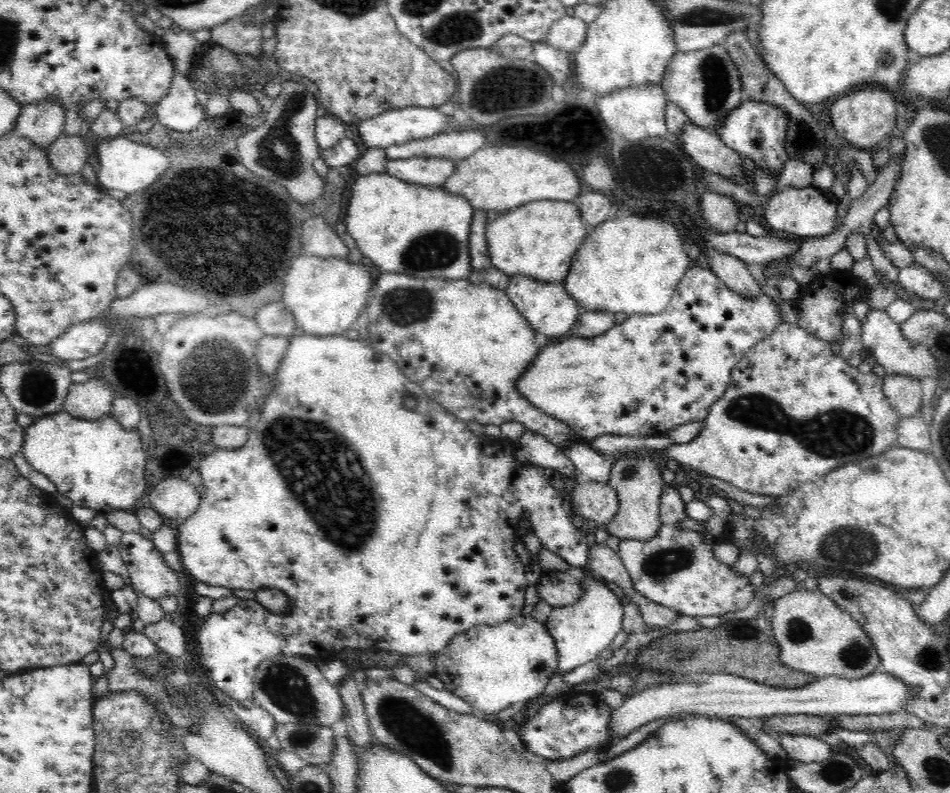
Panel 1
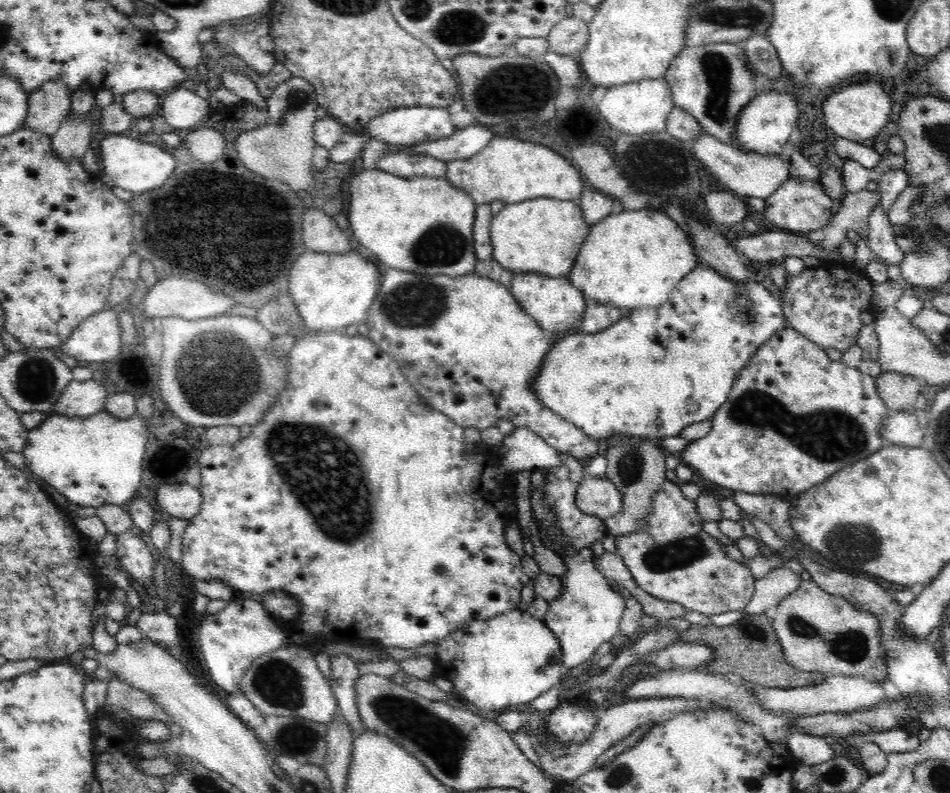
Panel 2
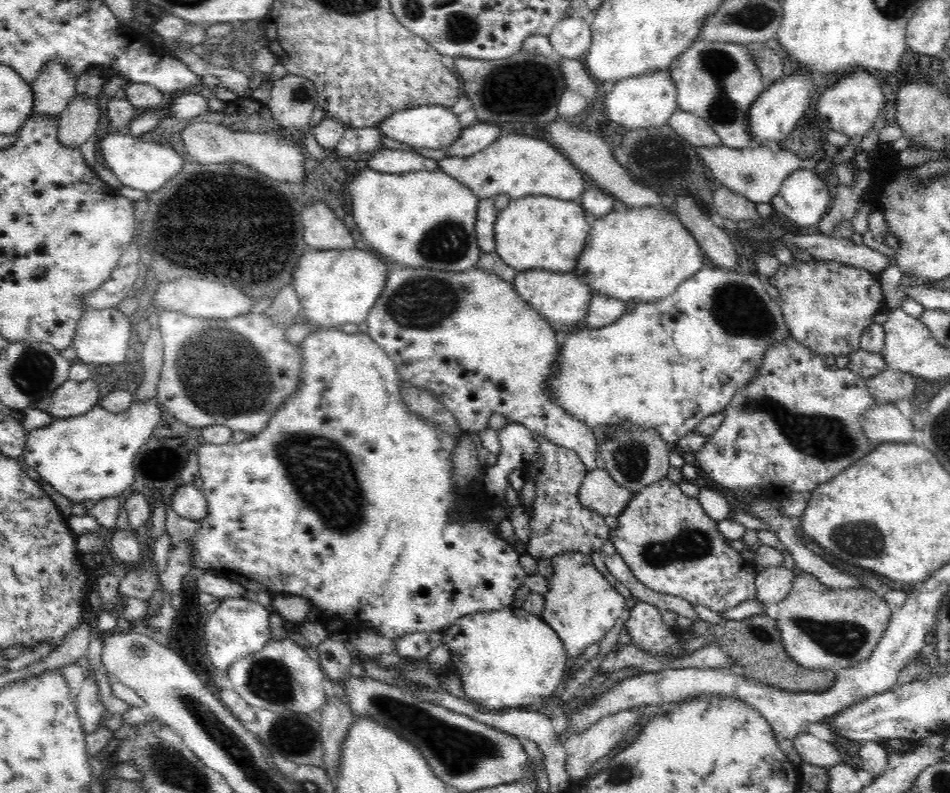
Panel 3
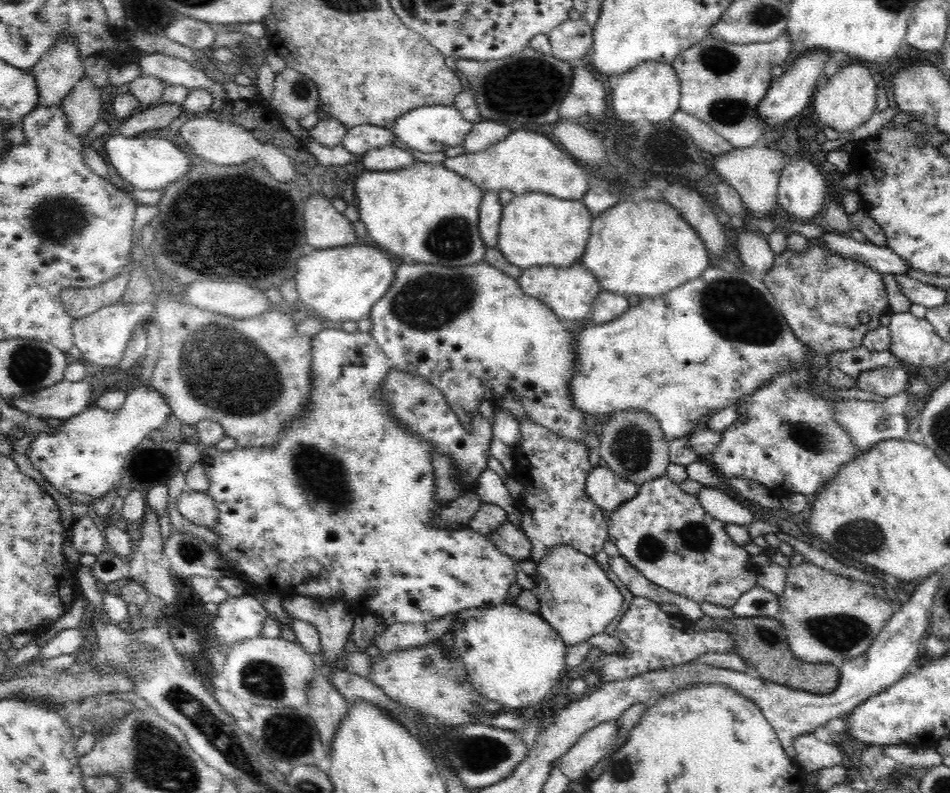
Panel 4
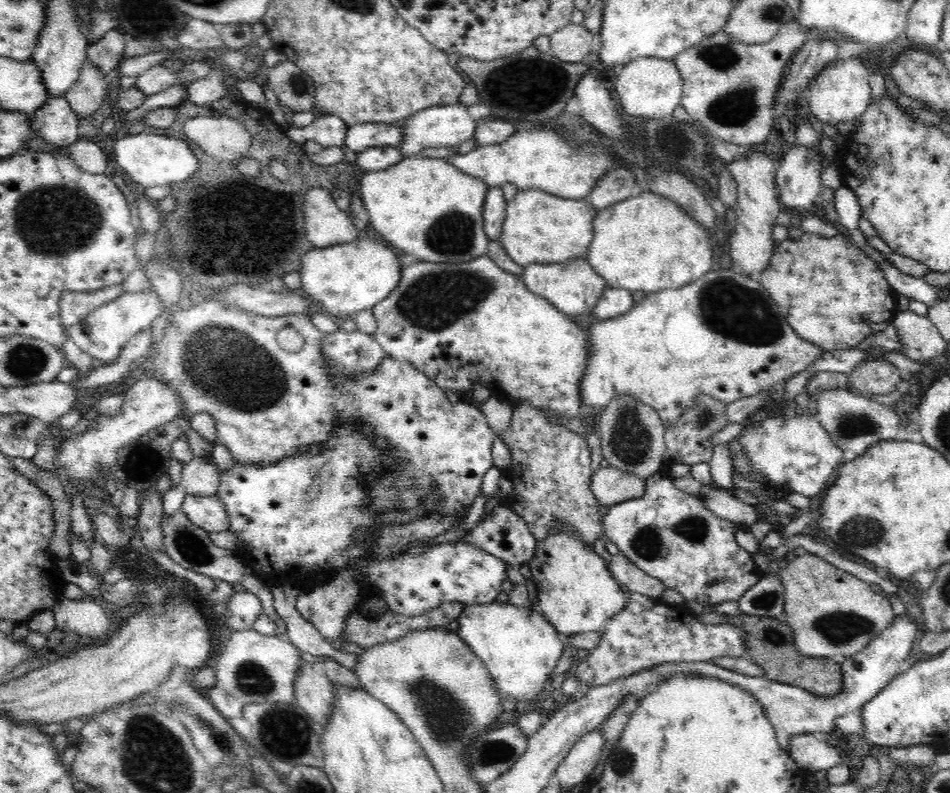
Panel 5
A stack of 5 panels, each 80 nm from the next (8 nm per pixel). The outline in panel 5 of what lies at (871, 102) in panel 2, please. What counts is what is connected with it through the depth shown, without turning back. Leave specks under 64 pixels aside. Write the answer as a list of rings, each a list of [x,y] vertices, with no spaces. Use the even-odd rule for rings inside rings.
[[[857,57],[845,61],[832,62],[824,66],[820,74],[808,84],[804,102],[812,114],[823,124],[842,124],[842,122],[858,123],[867,111],[872,100],[870,95],[870,72]]]

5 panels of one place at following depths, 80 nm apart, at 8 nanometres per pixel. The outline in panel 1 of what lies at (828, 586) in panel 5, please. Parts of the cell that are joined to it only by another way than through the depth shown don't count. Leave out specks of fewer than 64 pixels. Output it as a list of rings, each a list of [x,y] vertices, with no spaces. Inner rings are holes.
[[[818,588],[812,591],[796,590],[778,598],[772,603],[771,610],[769,617],[780,647],[782,664],[817,679],[839,676],[846,680],[858,680],[883,670],[880,655],[861,624]]]

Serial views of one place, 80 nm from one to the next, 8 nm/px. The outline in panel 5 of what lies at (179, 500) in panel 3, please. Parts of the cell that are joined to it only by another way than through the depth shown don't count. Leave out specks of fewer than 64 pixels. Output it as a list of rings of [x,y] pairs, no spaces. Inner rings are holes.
[[[186,495],[181,511],[208,533],[229,530],[230,516],[217,495]]]

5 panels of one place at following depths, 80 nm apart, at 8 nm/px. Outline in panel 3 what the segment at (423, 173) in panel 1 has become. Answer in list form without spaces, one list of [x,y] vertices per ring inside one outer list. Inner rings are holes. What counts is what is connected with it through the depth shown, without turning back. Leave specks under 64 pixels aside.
[[[383,148],[378,151],[363,166],[370,167],[378,172],[404,174],[420,170],[441,170],[438,161],[426,158],[419,153],[402,151],[398,149]]]

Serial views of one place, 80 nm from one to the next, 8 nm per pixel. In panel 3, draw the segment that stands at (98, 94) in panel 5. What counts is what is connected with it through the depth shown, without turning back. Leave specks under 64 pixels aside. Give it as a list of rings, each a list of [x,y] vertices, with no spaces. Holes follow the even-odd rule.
[[[76,93],[58,120],[57,139],[60,144],[66,148],[79,148],[86,144],[96,132],[100,115],[96,98],[78,96]]]

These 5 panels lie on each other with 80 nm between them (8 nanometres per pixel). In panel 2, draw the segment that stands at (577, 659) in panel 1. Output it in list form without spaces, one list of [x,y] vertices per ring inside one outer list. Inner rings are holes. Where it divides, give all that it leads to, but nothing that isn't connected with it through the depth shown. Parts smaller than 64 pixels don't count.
[[[591,546],[581,548],[580,552],[575,556],[562,557],[562,560],[567,567],[565,577],[562,577],[565,590],[557,600],[549,602],[544,622],[559,640],[561,651],[563,652],[563,666],[567,670],[582,664],[588,659],[592,659],[594,652],[598,650],[598,646],[610,641],[611,638],[618,634],[626,601],[624,601],[620,593],[613,590],[611,581],[596,568]]]

